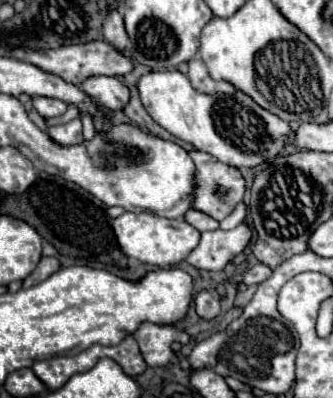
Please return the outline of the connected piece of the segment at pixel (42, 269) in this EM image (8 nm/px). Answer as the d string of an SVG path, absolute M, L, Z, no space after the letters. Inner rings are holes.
M43 257L37 265L37 269L25 279L25 287L31 287L31 285L37 285L39 281L45 281L47 277L51 277L57 269L61 267L59 259L57 257Z

